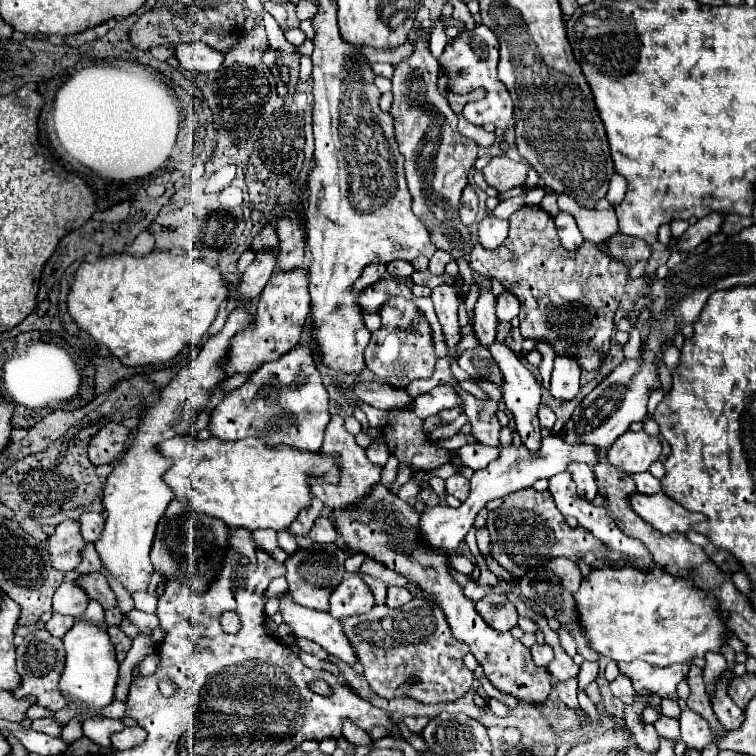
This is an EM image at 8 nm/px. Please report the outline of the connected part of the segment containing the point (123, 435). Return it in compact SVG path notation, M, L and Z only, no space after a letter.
M117 422L105 424L89 442L89 460L93 466L113 464L119 454L125 450L125 442L129 440L129 428Z

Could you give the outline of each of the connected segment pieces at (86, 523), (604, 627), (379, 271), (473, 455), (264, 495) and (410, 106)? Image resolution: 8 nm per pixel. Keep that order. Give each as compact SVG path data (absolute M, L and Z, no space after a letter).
M85 512L81 518L81 534L87 542L97 542L101 538L101 532L105 528L105 514L97 512Z
M631 564L623 568L597 568L583 578L575 600L585 638L591 642L593 650L615 662L645 660L657 666L671 666L677 662L691 662L697 656L703 658L707 652L721 652L721 646L727 642L727 614L719 608L717 598L697 588L691 578L673 576L659 566L649 568L649 572Z
M369 264L361 274L361 280L357 280L357 292L363 292L369 284L375 284L377 280L381 280L385 272L387 272L385 264Z
M480 443L467 444L457 450L463 464L471 470L481 470L485 464L495 460L499 456L498 447L490 447Z
M177 436L165 440L159 450L173 460L165 482L175 492L175 498L187 498L195 512L219 518L231 528L287 530L299 512L311 506L311 474L321 476L329 484L339 484L337 456L307 452L285 444L267 446L261 438L245 438L239 442L209 438L195 442Z
M421 38L419 42L415 42L413 56L401 62L395 70L393 90L391 90L393 92L391 116L397 120L397 142L401 144L401 152L405 156L405 174L407 174L409 192L413 196L413 214L425 224L431 242L437 248L447 250L453 256L453 260L457 260L461 256L467 256L469 248L473 248L469 228L463 226L459 220L459 198L467 184L467 172L477 160L479 146L457 132L457 116L451 110L447 98L437 90L437 78L439 78L439 64L429 52L429 42Z

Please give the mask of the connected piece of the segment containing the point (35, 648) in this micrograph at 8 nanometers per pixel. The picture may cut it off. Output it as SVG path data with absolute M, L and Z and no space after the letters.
M45 628L33 630L31 634L25 636L23 644L17 646L17 672L21 676L21 684L15 688L13 696L17 696L17 698L37 696L39 706L45 706L45 708L51 708L51 710L65 708L67 700L57 690L59 688L59 676L63 674L63 666L65 666L63 640L51 636Z

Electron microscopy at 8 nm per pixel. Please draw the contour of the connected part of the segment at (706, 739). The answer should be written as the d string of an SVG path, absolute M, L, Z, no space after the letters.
M685 708L685 710L681 712L679 722L681 722L681 740L683 740L689 748L699 748L699 750L701 750L701 748L705 748L705 746L711 742L711 738L713 738L711 726L709 726L709 722L707 722L703 716L699 716L697 712Z

